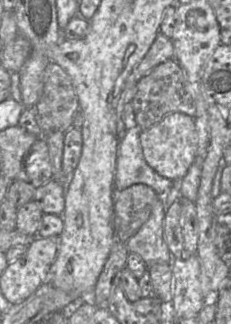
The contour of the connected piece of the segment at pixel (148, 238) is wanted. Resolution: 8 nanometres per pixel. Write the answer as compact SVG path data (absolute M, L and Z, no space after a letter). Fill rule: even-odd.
M160 199L153 205L146 223L125 243L128 253L138 255L147 265L155 263L171 265L173 260L164 240L164 217L164 205Z

